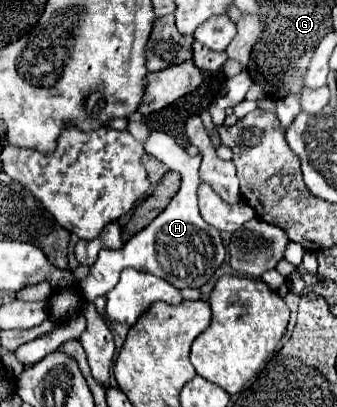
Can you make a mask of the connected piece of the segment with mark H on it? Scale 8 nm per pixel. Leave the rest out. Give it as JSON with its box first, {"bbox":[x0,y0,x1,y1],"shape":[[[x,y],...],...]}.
{"bbox":[79,130,225,302],"shape":[[[153,130],[149,140],[145,142],[145,152],[159,158],[169,170],[177,170],[181,174],[181,188],[169,206],[141,232],[137,232],[123,248],[119,250],[101,250],[97,262],[91,266],[91,274],[79,282],[79,292],[87,302],[93,302],[97,296],[105,296],[119,280],[123,268],[135,268],[141,272],[155,274],[165,278],[175,288],[201,288],[213,272],[225,260],[225,246],[217,232],[217,228],[205,224],[197,208],[197,184],[199,184],[199,164],[201,154],[189,156],[169,134]]]}

